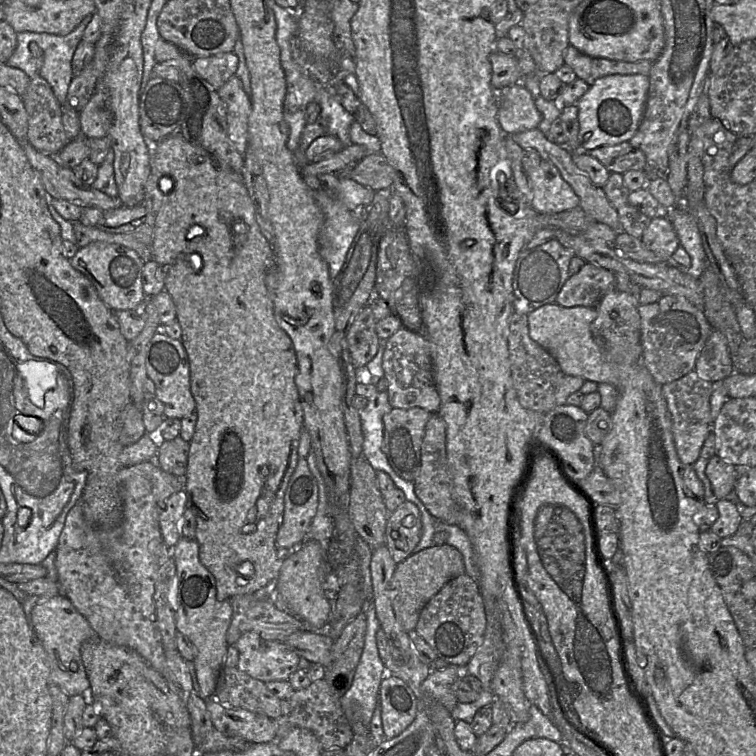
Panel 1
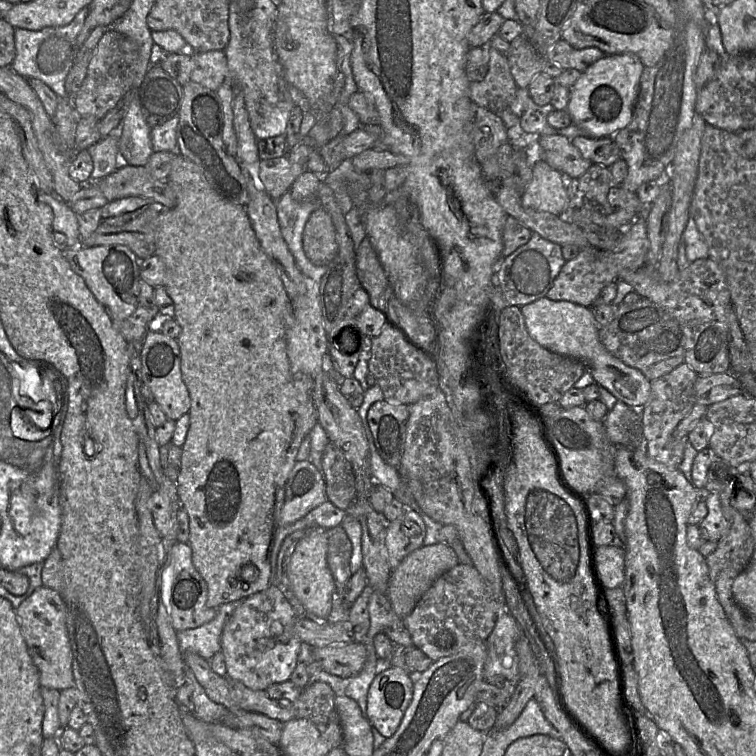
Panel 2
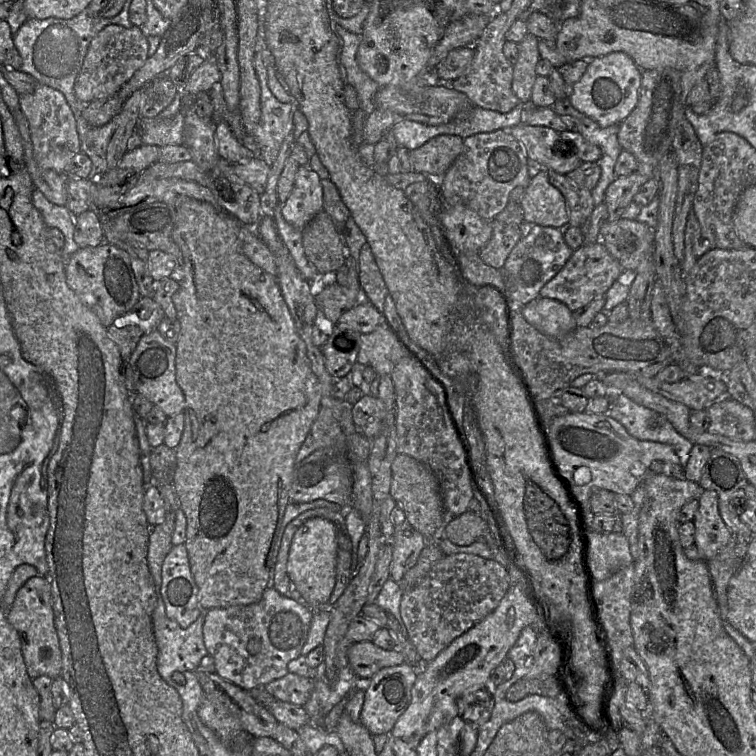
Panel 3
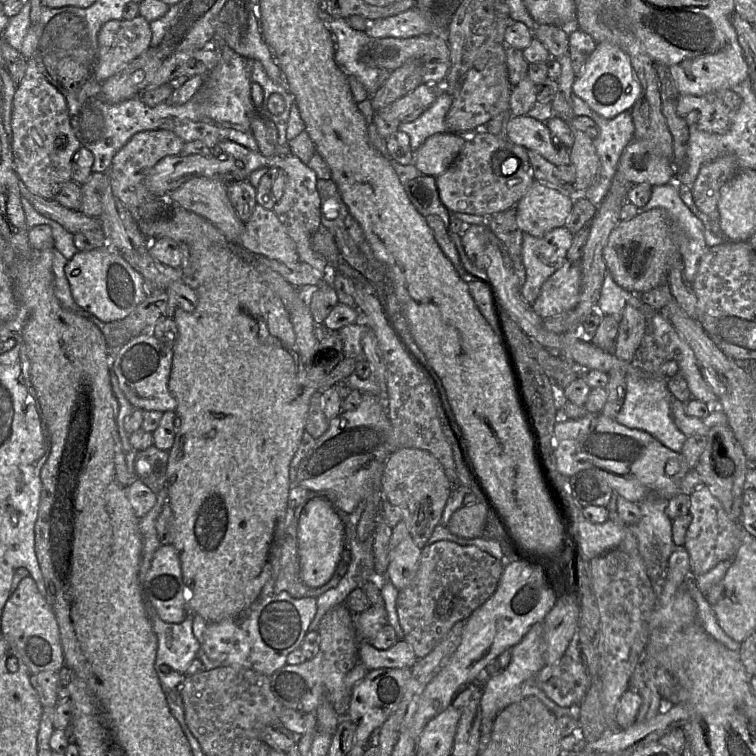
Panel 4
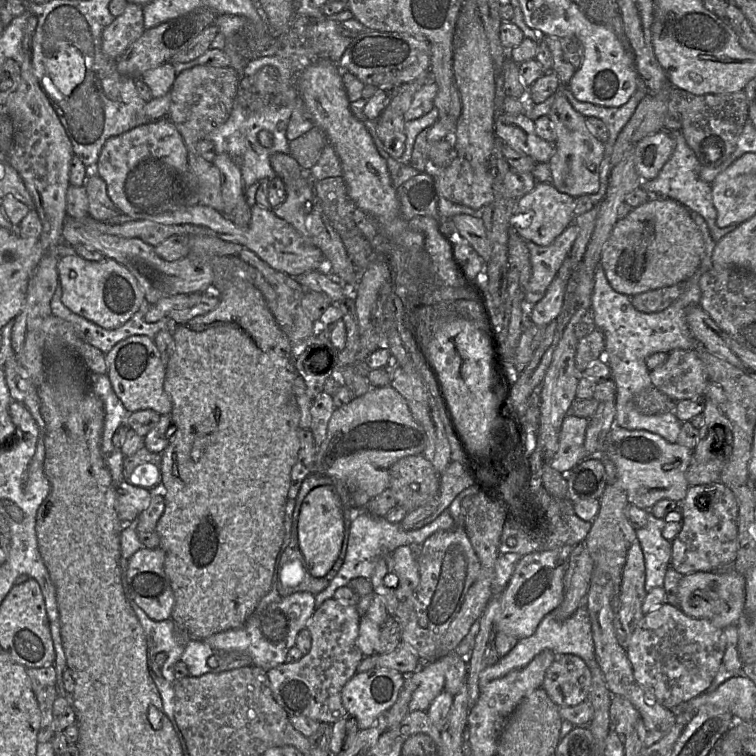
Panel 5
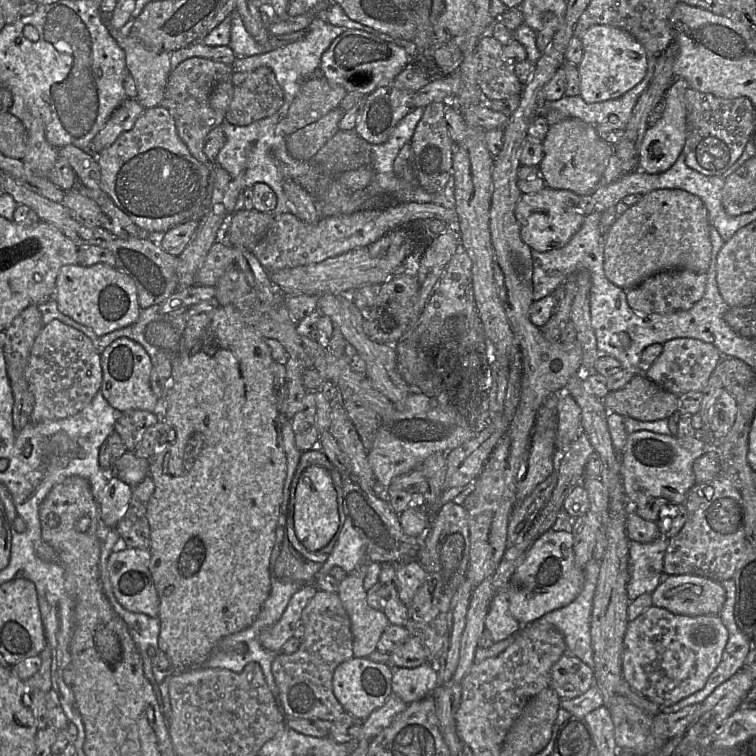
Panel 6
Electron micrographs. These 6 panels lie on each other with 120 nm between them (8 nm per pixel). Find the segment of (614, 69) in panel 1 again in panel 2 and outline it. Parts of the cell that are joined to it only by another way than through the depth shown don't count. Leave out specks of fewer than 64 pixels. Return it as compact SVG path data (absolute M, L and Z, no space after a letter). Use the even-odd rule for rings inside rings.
M561 39L548 48L545 58L547 61L555 62L562 69L585 71L605 56L606 53L596 47L576 49Z

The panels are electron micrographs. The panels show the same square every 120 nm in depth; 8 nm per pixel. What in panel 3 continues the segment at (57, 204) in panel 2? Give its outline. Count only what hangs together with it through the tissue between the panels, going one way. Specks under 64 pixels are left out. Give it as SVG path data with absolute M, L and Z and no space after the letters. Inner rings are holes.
M38 189L32 193L32 203L40 212L46 226L58 228L64 235L64 245L60 253L64 259L73 255L79 246L74 241L74 215L65 207L50 202Z

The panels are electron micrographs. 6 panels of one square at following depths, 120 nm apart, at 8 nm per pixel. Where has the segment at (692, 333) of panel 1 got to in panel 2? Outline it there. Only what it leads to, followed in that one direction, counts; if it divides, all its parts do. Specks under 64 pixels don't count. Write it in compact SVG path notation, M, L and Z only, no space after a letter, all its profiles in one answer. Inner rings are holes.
M647 298L631 305L621 303L613 320L600 328L599 339L608 352L627 366L640 370L650 381L670 373L685 362L684 335L679 322Z

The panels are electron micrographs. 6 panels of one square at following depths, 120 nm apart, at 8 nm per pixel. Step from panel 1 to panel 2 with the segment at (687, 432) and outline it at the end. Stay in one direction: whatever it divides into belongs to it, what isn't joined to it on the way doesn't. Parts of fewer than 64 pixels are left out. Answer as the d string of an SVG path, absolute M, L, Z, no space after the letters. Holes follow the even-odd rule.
M686 362L682 363L670 373L651 381L649 400L642 408L642 435L647 441L648 454L669 468L678 468L683 460L688 439L674 443L672 434L696 404L694 384L698 376Z

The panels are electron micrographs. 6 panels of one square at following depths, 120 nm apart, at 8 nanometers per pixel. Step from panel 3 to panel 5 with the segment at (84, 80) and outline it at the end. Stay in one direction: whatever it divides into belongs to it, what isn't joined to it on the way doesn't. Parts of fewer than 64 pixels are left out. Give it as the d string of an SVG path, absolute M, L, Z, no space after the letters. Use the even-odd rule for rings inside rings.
M128 3L125 11L104 28L102 52L111 60L117 60L125 50L145 31L142 6Z

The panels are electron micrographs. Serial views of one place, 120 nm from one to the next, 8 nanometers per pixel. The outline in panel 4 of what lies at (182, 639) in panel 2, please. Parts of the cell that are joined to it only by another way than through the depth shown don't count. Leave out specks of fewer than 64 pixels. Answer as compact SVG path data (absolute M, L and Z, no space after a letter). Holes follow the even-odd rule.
M146 600L146 610L158 639L154 663L157 672L165 664L173 671L185 674L200 649L193 633L194 614L189 612L183 622L173 624L163 621L149 600Z

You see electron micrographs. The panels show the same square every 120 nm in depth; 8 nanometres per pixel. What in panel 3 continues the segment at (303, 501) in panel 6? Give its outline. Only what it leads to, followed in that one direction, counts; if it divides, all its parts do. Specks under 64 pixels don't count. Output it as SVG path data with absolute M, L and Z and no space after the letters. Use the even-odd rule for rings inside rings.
M309 518L294 534L288 555L287 573L294 588L309 607L328 603L335 585L337 552L336 527L325 518Z

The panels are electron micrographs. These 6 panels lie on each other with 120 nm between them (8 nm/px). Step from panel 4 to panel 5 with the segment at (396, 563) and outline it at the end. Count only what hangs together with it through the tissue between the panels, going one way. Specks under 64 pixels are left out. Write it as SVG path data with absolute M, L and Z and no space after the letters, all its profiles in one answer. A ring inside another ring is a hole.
M411 544L401 545L393 552L394 573L389 574L390 578L385 582L396 588L395 593L398 600L404 601L412 595L420 581L418 558L414 556Z

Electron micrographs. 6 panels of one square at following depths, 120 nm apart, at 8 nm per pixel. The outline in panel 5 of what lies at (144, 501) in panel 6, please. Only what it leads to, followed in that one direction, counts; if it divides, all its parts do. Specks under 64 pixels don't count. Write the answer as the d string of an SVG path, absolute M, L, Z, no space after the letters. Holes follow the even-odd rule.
M160 487L151 490L149 506L136 519L136 532L143 548L155 549L160 545L157 524L165 510L165 499Z

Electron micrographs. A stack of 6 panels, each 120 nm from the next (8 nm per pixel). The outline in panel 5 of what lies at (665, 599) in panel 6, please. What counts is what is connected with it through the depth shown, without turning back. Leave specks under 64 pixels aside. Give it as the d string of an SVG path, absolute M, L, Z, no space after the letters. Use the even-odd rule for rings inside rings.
M730 570L725 573L696 572L680 579L676 597L677 606L682 612L693 618L703 619L721 629L728 625L736 625L745 603L745 577Z

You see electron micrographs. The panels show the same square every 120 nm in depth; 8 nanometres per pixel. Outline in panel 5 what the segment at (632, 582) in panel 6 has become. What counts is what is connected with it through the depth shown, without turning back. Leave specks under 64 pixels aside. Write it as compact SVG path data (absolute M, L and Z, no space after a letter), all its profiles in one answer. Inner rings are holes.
M648 510L647 523L636 530L645 561L645 590L663 586L664 577L671 562L671 541L662 535L665 519L657 518Z

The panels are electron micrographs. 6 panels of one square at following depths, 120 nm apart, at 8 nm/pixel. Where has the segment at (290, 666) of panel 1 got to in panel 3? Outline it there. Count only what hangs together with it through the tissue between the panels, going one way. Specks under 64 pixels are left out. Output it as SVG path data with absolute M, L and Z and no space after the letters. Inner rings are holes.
M266 588L262 598L256 603L207 610L203 624L203 641L208 654L214 659L215 672L245 691L251 691L288 673L288 663L301 655L311 620L312 609L306 603L284 596L275 588Z

